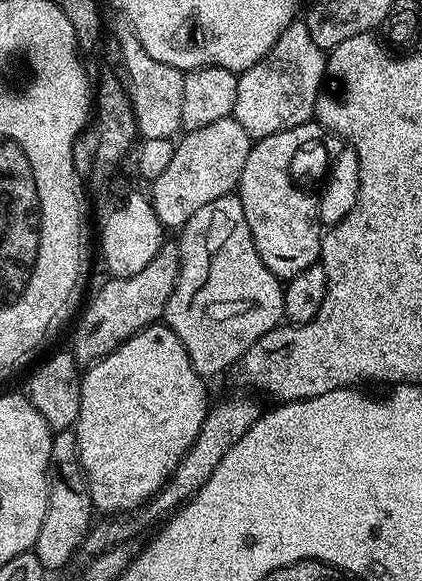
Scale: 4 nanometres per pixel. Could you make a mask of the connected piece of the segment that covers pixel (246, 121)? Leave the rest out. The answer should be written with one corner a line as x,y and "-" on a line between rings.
307,21
291,22
267,56
239,75
233,115
254,140
274,136
274,132
286,132
286,128
294,128
315,115
316,97
325,82
326,52
314,44

